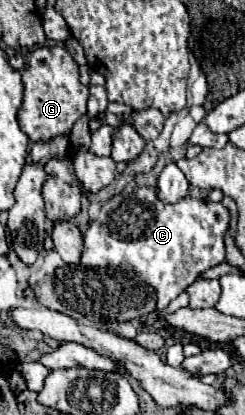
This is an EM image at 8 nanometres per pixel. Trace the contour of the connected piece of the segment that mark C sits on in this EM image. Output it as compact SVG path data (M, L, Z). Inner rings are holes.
M137 188L135 192L127 196L115 194L107 204L103 204L99 216L91 220L89 230L83 238L85 248L81 254L81 264L91 266L91 268L113 266L113 268L135 272L145 284L155 288L157 310L165 310L169 302L177 294L181 294L181 290L191 286L203 270L225 262L223 234L227 226L229 226L229 212L221 202L209 204L203 198L187 196L177 204L165 204L155 196L155 188Z

